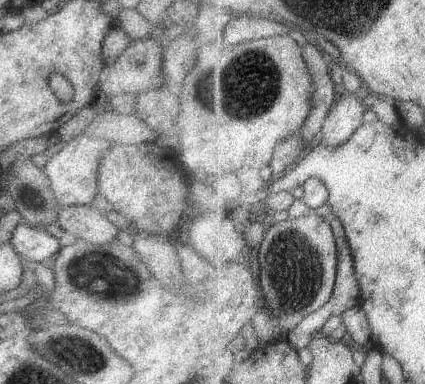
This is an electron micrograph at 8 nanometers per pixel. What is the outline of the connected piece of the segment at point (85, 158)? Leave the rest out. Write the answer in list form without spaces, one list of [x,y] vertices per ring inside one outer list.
[[[77,135],[67,141],[59,152],[45,162],[44,174],[50,183],[50,190],[57,207],[96,204],[98,198],[95,168],[97,168],[99,156],[107,148],[109,144],[105,140]]]

